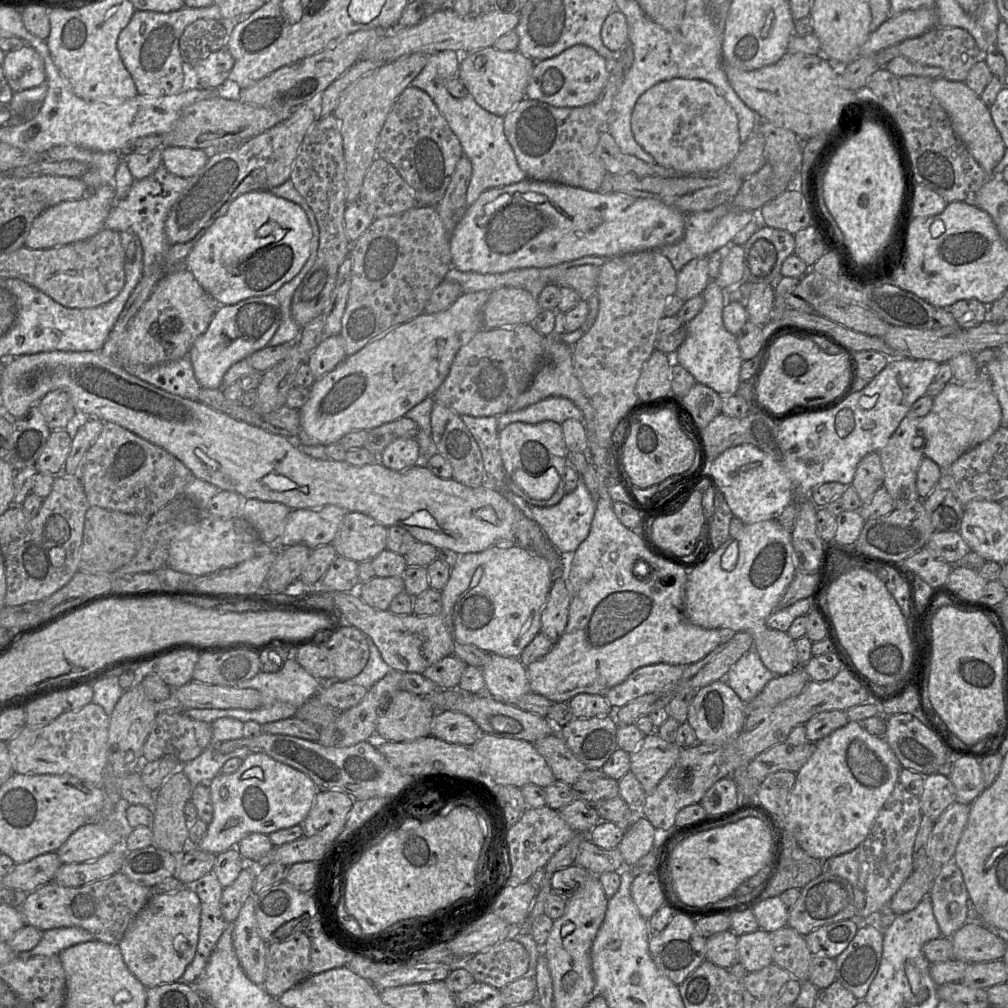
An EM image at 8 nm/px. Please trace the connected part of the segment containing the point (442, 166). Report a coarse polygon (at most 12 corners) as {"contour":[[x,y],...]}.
{"contour":[[397,97],[376,153],[418,205],[444,197],[463,148],[431,97]]}

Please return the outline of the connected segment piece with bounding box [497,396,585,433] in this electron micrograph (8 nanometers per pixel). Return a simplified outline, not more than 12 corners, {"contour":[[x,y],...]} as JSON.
{"contour":[[545,398],[497,418],[498,433],[513,422],[562,424],[582,411],[570,399]]}

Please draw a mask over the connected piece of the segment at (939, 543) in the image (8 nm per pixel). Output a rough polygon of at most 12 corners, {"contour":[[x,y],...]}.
{"contour":[[935,531],[925,546],[957,563],[971,551],[960,532]]}

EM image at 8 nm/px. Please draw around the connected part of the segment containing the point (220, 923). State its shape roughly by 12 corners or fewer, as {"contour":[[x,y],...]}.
{"contour":[[212,871],[192,888],[201,903],[199,939],[192,962],[177,981],[201,976],[228,925],[223,887]]}

